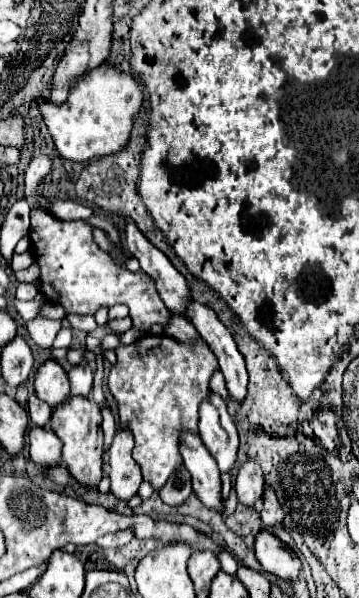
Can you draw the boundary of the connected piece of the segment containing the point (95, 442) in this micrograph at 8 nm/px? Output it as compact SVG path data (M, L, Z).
M73 395L65 407L57 407L57 411L53 411L49 425L63 441L63 465L67 467L69 475L85 487L97 487L103 477L103 431L99 407L91 399L77 399Z

